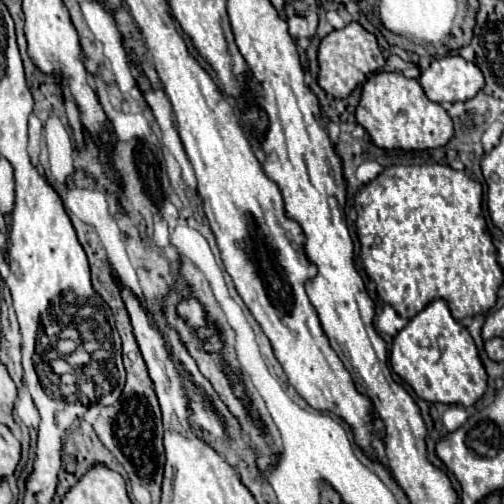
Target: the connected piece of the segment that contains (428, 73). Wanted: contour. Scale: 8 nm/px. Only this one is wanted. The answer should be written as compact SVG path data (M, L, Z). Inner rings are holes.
M462 56L434 60L420 76L420 84L432 102L458 102L474 98L484 88L484 76L478 66Z

